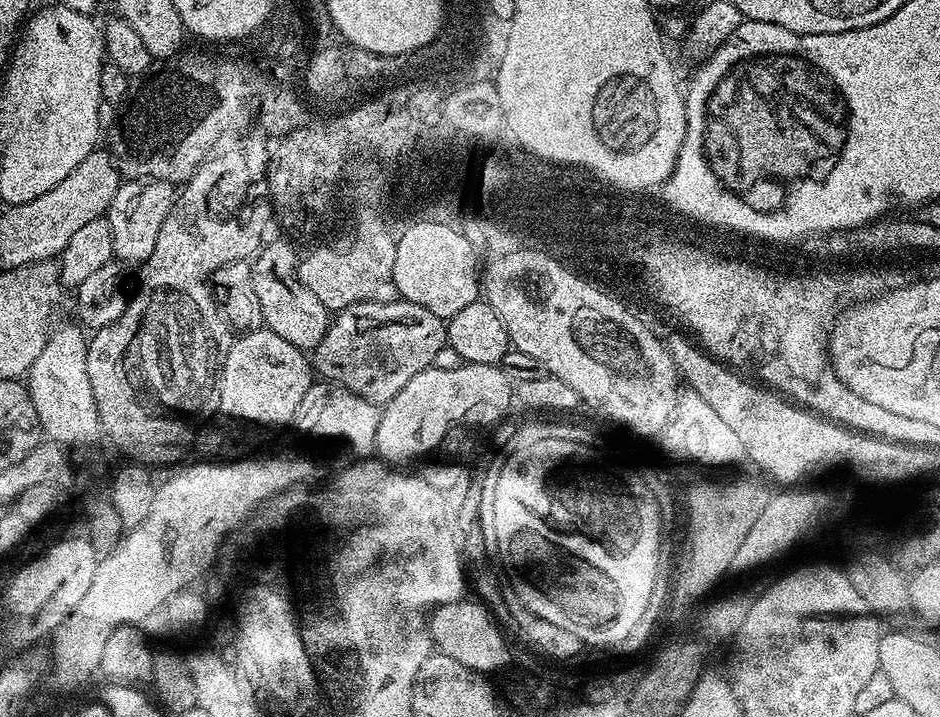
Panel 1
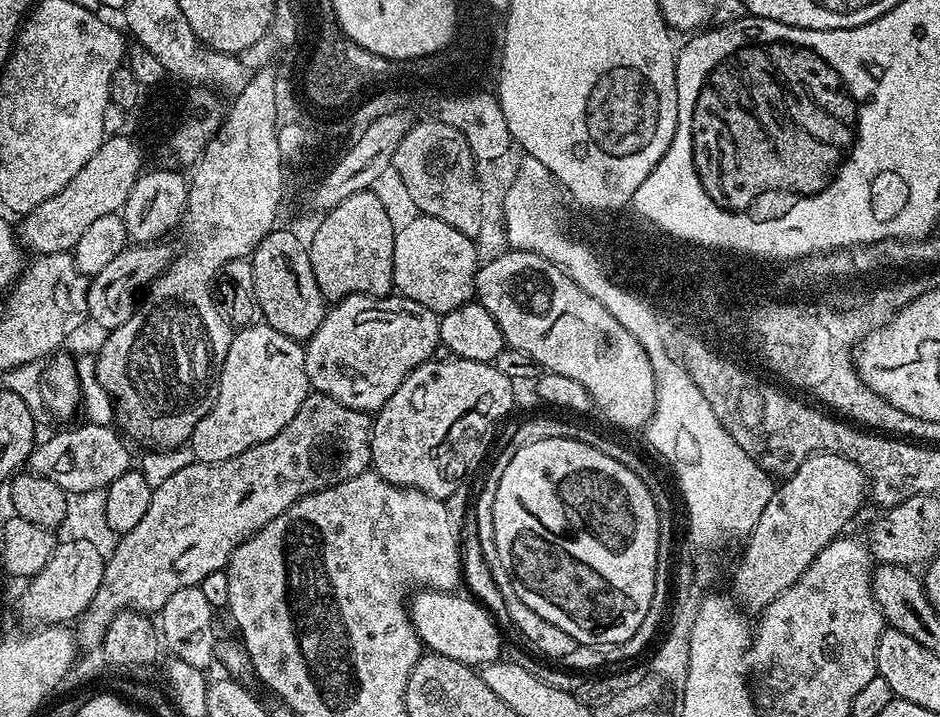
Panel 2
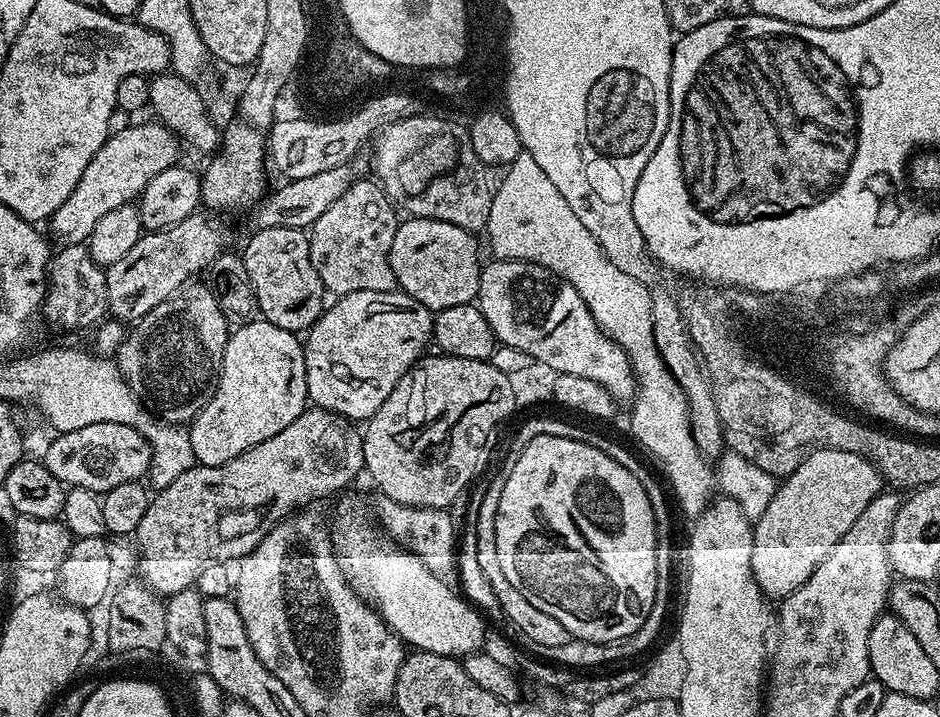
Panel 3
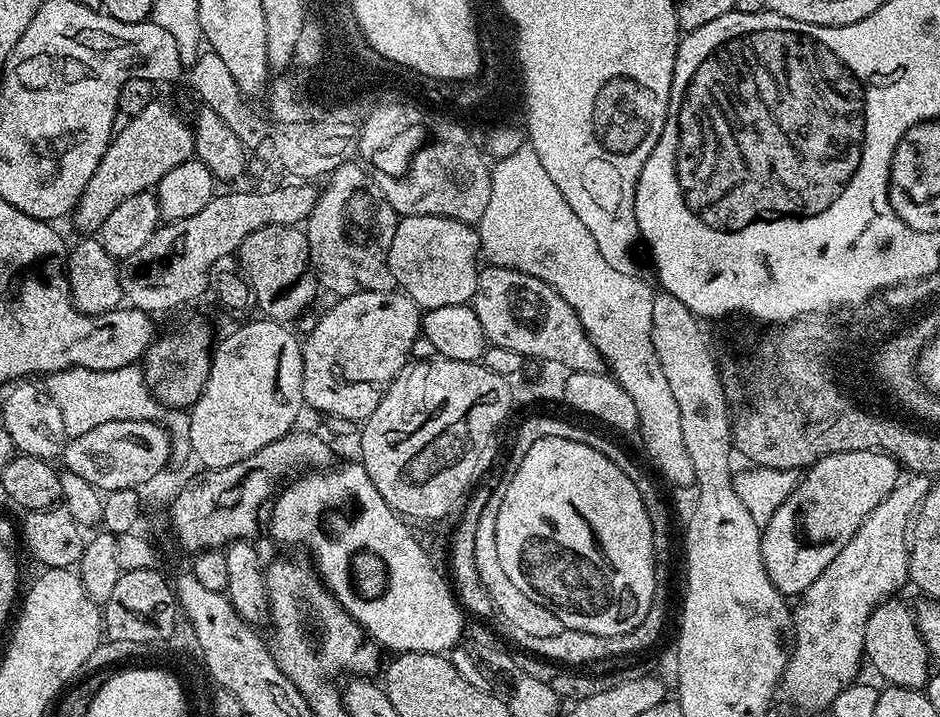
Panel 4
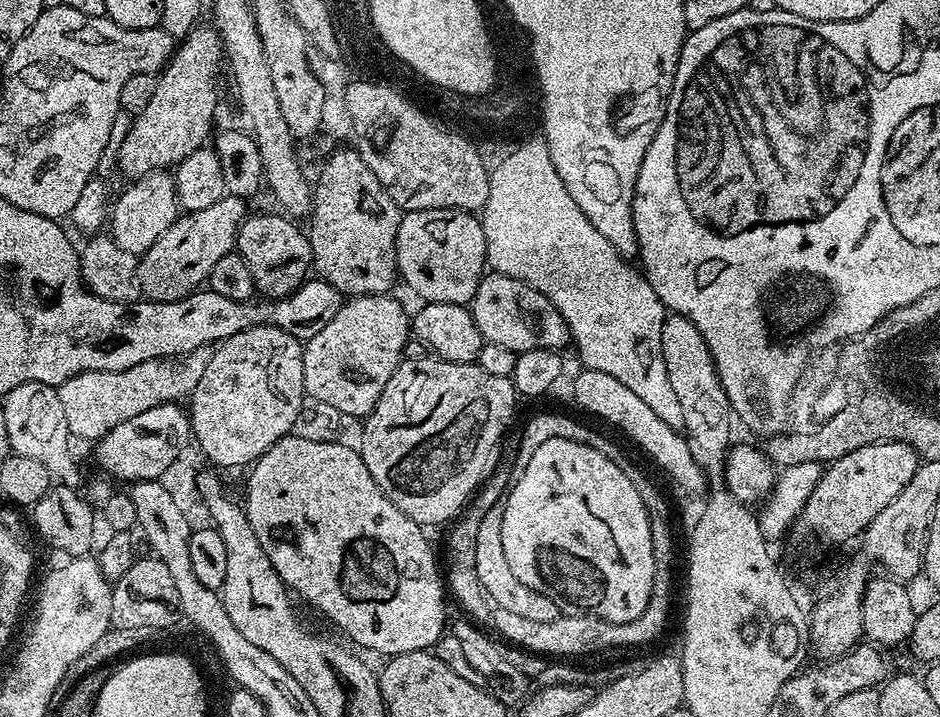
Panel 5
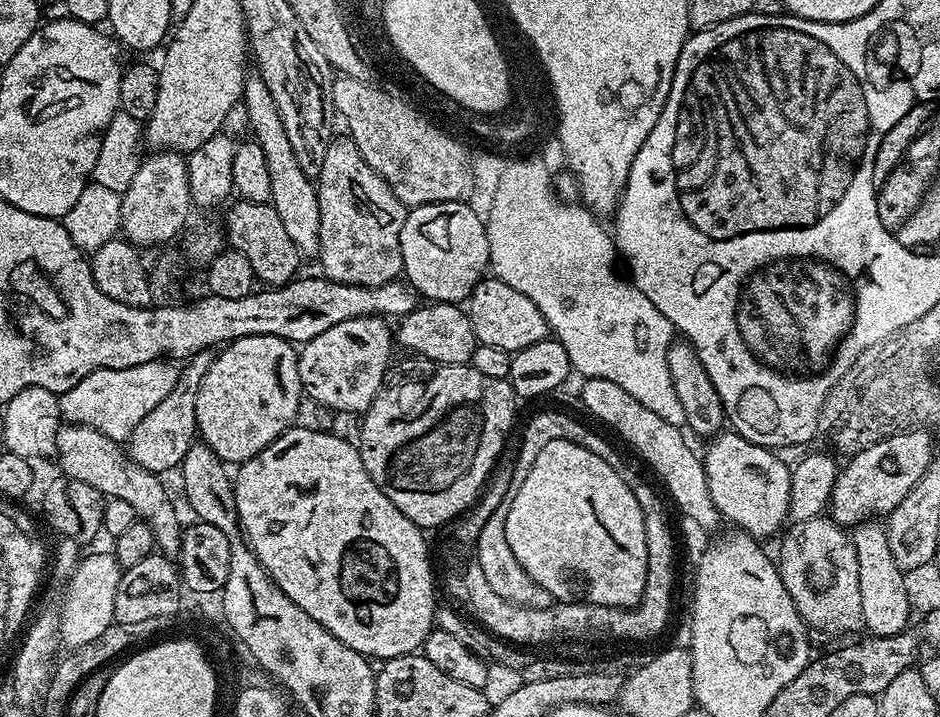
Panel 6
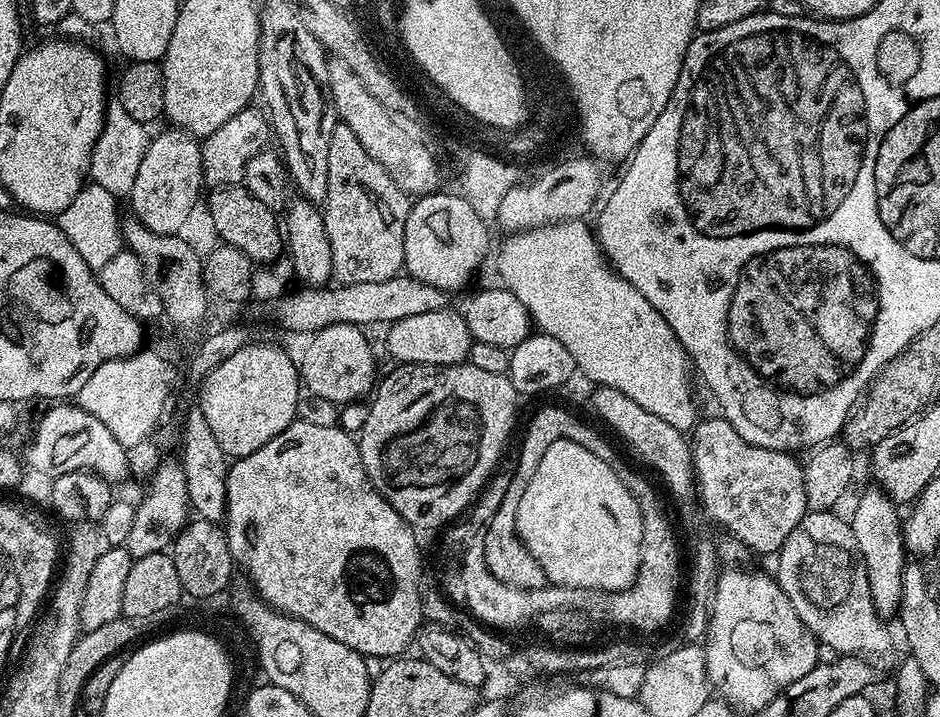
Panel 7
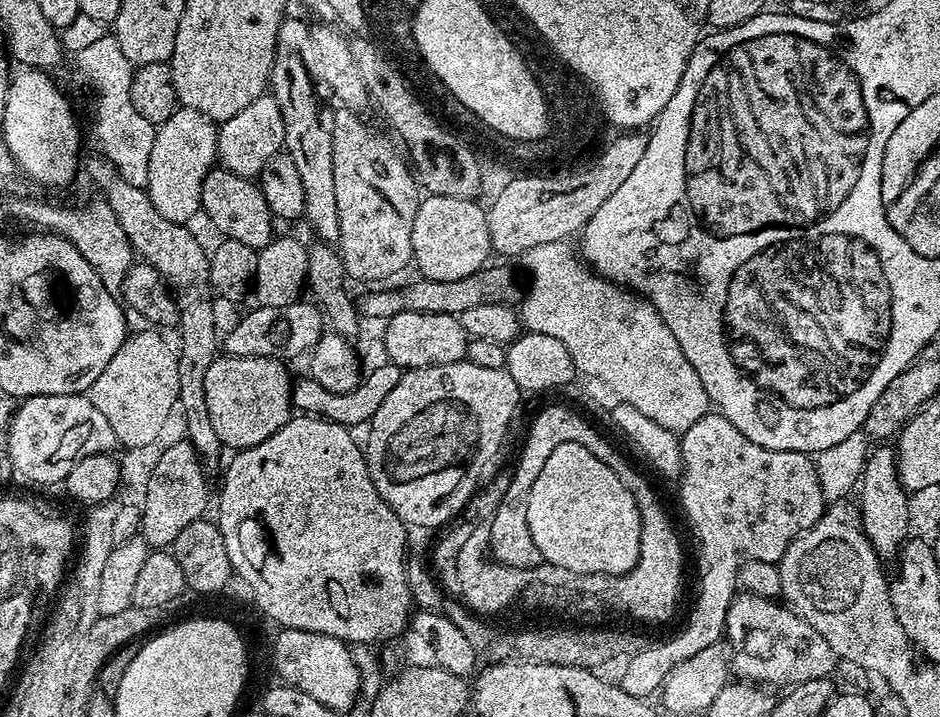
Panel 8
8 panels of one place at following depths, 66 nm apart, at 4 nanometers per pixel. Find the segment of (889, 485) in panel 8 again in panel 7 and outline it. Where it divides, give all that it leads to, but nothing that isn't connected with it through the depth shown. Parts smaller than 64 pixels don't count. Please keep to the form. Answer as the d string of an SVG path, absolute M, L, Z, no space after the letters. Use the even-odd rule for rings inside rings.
M871 487L857 498L856 509L853 510L852 516L850 515L850 523L854 530L854 542L858 542L858 550L866 566L866 578L870 582L874 606L879 610L881 617L889 618L888 616L895 617L899 613L902 598L902 574L906 563L902 512L879 487Z

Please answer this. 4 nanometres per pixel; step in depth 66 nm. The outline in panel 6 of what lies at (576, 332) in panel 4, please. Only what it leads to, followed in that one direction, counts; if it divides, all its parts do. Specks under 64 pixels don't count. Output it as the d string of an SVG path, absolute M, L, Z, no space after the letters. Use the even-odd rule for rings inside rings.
M495 278L478 282L466 301L466 311L474 326L477 341L486 346L498 346L498 350L506 350L509 354L526 350L550 336L546 318L542 318L542 310L538 310L538 306L534 306L526 294L521 294L519 290L514 290L514 286L506 286L506 282Z

